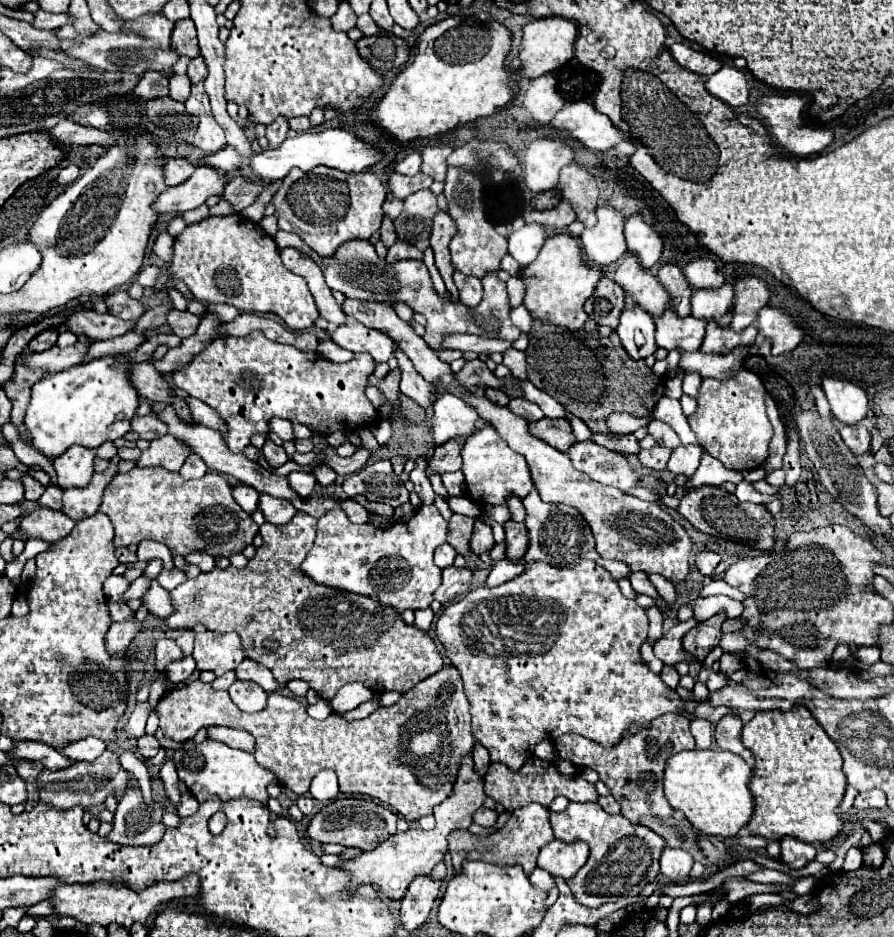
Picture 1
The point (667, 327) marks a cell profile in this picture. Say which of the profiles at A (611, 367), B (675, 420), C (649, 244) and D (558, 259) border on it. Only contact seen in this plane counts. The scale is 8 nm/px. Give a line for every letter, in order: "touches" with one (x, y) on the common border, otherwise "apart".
A: apart
B: apart
C: apart
D: apart

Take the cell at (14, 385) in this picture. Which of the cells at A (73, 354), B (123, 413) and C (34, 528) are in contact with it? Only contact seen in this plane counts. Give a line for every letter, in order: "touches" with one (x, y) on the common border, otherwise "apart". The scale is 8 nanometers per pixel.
A: touches (33, 367)
B: touches (27, 407)
C: apart

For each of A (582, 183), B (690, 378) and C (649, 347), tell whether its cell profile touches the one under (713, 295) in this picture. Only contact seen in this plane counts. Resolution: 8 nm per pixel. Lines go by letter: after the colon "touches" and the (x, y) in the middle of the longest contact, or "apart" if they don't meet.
A: apart
B: apart
C: apart

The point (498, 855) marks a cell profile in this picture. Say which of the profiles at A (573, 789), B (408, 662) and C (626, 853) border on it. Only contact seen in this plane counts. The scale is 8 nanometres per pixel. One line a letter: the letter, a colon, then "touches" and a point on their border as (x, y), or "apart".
A: touches (530, 802)
B: apart
C: touches (551, 825)

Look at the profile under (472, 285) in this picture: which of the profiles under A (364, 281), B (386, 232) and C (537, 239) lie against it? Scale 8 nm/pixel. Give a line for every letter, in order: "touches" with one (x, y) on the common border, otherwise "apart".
A: touches (478, 302)
B: apart
C: apart

